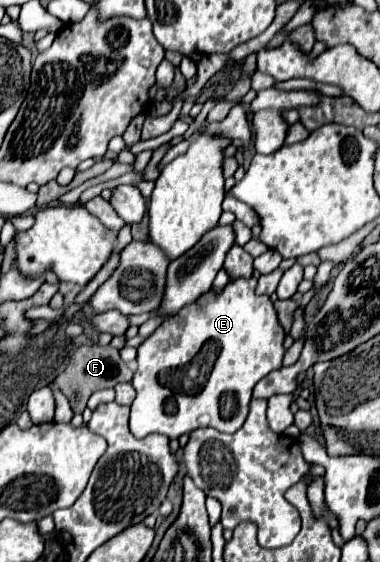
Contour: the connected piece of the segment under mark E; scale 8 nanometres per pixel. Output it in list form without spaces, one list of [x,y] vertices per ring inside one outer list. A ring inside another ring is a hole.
[[[252,277],[252,279],[236,279],[236,281],[230,281],[230,283],[222,289],[222,295],[218,295],[218,299],[206,299],[206,307],[198,307],[198,301],[194,301],[194,305],[188,305],[188,307],[180,309],[176,315],[172,315],[170,319],[166,319],[166,323],[162,323],[162,327],[158,327],[158,329],[138,347],[138,371],[136,371],[134,379],[132,379],[132,387],[136,389],[136,399],[134,399],[134,403],[132,403],[132,411],[130,411],[130,431],[132,431],[138,439],[142,439],[142,437],[146,437],[146,435],[150,435],[150,433],[160,433],[160,435],[166,435],[168,439],[178,439],[180,435],[192,433],[194,429],[200,429],[200,427],[212,427],[212,429],[218,429],[218,431],[222,431],[222,433],[236,433],[236,431],[242,427],[242,423],[244,423],[246,417],[248,417],[248,405],[250,405],[250,399],[252,399],[252,389],[254,389],[254,385],[256,385],[260,379],[264,379],[268,373],[272,373],[272,371],[276,371],[276,369],[282,367],[282,357],[284,357],[284,351],[286,351],[286,349],[284,349],[284,331],[282,331],[282,327],[280,327],[280,323],[278,323],[278,317],[276,317],[276,311],[274,311],[274,305],[272,305],[270,297],[268,297],[268,295],[256,295],[254,289],[256,289],[256,279],[254,279],[254,277]],[[202,349],[210,349],[210,351],[212,351],[212,357],[216,357],[214,363],[212,363],[210,375],[206,375],[206,385],[204,385],[204,381],[202,381],[202,385],[198,385],[198,389],[194,389],[194,393],[188,393],[188,389],[186,389],[186,393],[184,393],[184,391],[180,391],[180,371],[186,373],[188,369],[182,369],[182,367],[194,363],[194,359],[200,355]]]

